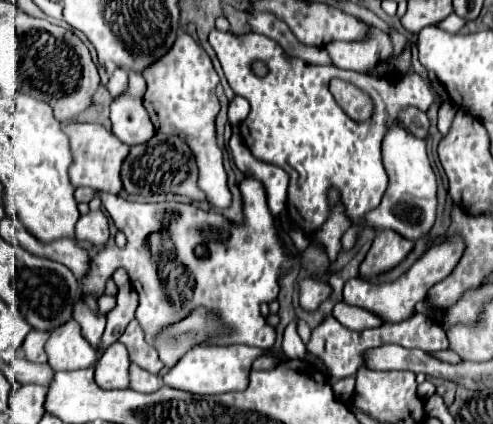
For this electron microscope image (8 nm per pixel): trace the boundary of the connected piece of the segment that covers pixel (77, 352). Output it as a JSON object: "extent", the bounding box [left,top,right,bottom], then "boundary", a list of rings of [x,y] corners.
{"extent":[45,321,97,371],"boundary":[[[69,321],[61,325],[61,329],[51,331],[45,351],[53,371],[87,369],[97,363],[97,351],[81,335],[81,325],[77,321]]]}

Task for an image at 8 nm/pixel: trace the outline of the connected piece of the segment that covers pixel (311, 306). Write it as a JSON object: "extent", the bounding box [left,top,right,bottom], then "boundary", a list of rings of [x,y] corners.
{"extent":[299,277,329,313],"boundary":[[[305,277],[299,281],[299,303],[305,311],[315,313],[327,297],[329,297],[329,285],[315,281],[311,277]]]}

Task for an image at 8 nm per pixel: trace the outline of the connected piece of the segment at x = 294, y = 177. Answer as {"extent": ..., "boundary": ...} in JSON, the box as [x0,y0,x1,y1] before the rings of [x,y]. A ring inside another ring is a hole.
{"extent":[211,29,442,237],"boundary":[[[213,29],[211,45],[235,95],[241,95],[251,103],[251,113],[241,123],[243,143],[247,147],[251,145],[249,151],[253,157],[279,165],[289,173],[287,215],[307,237],[311,237],[329,219],[331,189],[339,191],[345,215],[353,225],[363,227],[367,223],[365,215],[381,203],[389,185],[389,177],[381,161],[381,143],[385,133],[401,119],[403,109],[417,107],[426,113],[433,102],[442,100],[439,91],[429,87],[435,83],[427,83],[419,73],[409,73],[391,81],[357,71],[345,71],[335,65],[309,65],[297,57],[289,57],[273,39],[259,33],[231,35]],[[255,59],[269,65],[267,77],[257,77],[251,71],[251,63]],[[333,77],[347,79],[371,95],[375,103],[373,121],[357,123],[343,113],[329,91],[329,81]]]}

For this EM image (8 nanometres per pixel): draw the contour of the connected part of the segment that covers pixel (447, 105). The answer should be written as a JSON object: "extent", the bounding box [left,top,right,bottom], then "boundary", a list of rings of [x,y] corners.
{"extent":[437,101,457,135],"boundary":[[[445,101],[445,103],[439,107],[439,123],[437,123],[437,127],[439,127],[439,131],[441,131],[443,135],[449,133],[449,127],[451,127],[451,123],[453,123],[453,119],[455,119],[455,113],[457,113],[457,109],[453,109],[453,103],[451,103],[451,101]]]}

